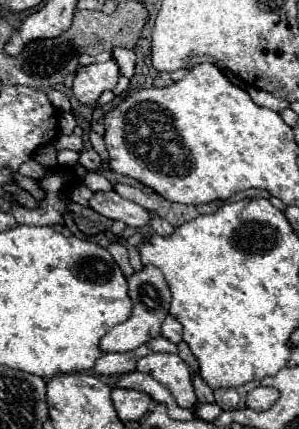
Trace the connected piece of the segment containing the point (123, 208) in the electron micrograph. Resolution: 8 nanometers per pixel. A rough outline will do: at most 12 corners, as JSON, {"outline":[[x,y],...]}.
{"outline":[[115,191],[95,193],[89,207],[129,227],[151,223],[147,209]]}

